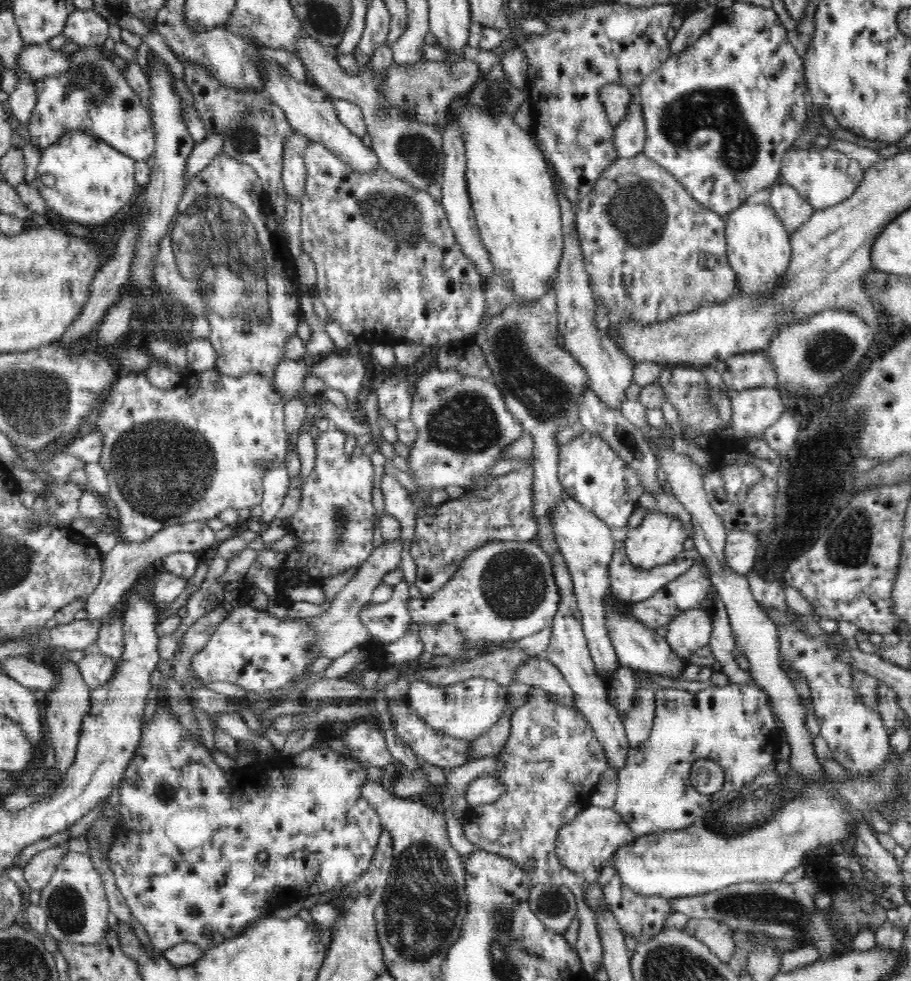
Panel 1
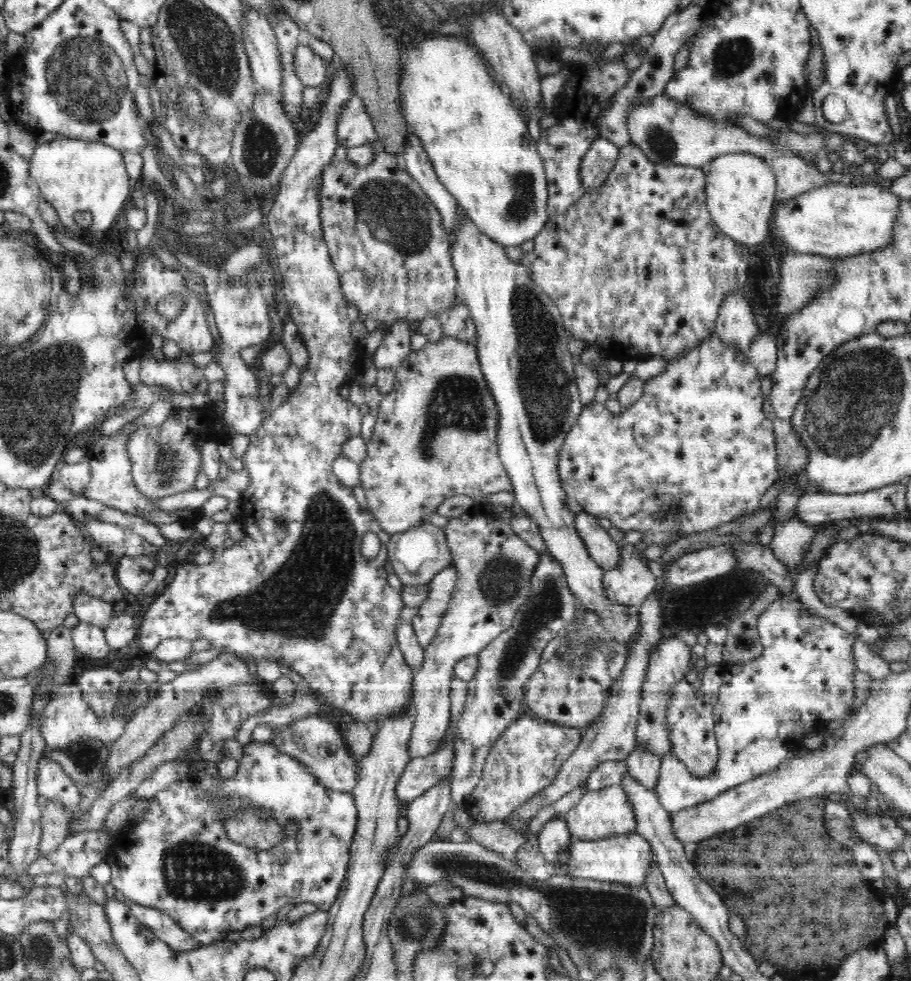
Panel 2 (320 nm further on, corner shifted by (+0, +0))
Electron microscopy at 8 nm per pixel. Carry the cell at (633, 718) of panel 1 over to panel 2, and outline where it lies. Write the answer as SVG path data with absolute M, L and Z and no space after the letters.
M636 746L627 756L627 773L644 788L654 791L658 778L660 778L660 766L662 759L651 752L642 750Z

